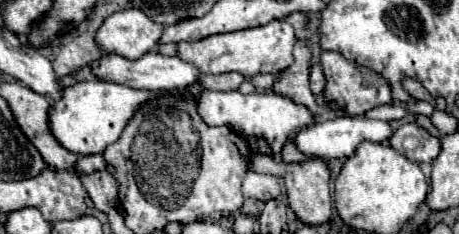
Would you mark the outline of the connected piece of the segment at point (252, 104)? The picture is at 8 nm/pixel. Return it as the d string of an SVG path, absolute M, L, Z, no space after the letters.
M203 89L201 97L197 97L197 111L201 113L201 119L207 125L229 125L229 129L233 129L241 137L265 139L273 149L273 157L277 161L279 161L279 151L283 143L289 139L289 135L295 133L297 129L303 129L315 123L313 113L305 105L295 103L289 97L281 97L279 93L273 93L273 91L241 95L237 91L221 93L221 91Z

